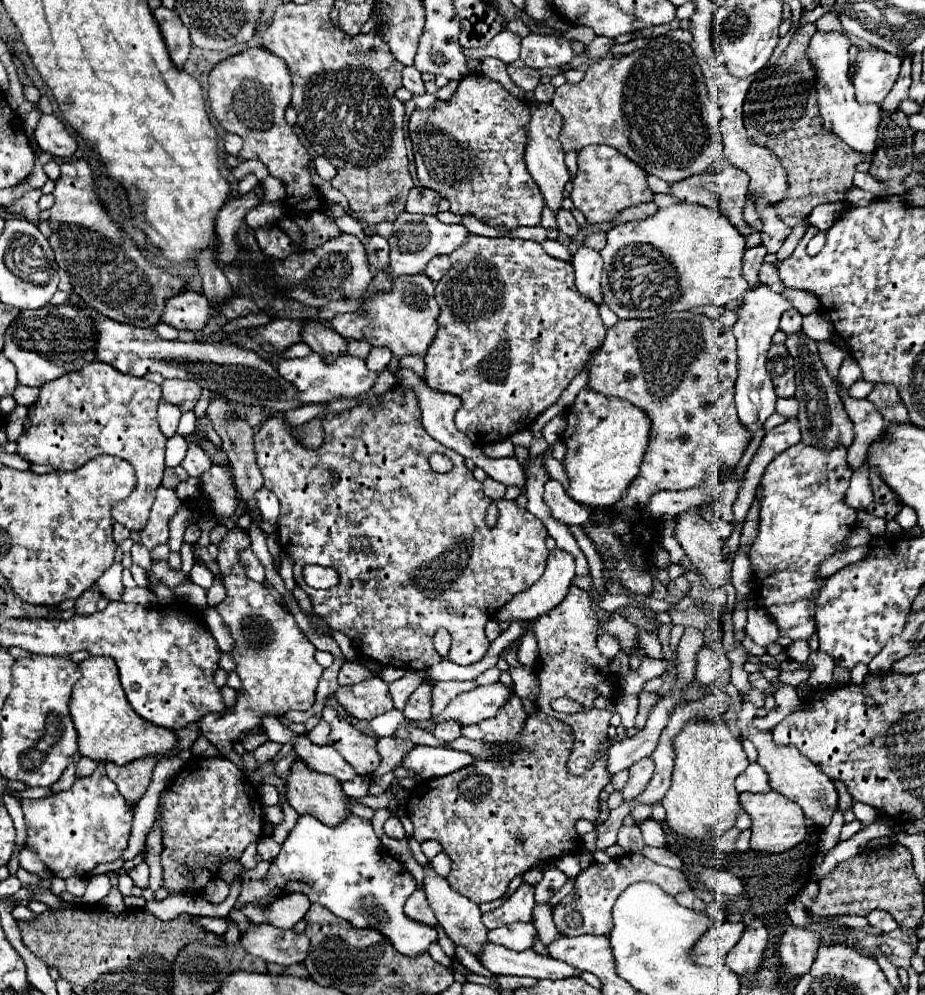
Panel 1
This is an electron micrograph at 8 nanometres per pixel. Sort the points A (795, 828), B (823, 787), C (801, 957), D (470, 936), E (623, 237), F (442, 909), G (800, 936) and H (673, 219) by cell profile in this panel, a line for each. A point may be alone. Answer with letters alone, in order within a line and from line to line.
A
B
C G
D F
E H

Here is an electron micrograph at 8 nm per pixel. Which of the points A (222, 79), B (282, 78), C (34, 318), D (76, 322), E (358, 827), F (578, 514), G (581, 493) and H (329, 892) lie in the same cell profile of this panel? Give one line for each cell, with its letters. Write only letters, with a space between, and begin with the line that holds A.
A B
C D
E H
F
G

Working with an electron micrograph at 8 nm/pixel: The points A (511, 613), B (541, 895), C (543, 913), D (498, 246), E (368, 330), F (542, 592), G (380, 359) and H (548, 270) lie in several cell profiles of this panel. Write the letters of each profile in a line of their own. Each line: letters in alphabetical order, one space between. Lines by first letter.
A F
B
C
D H
E
G

